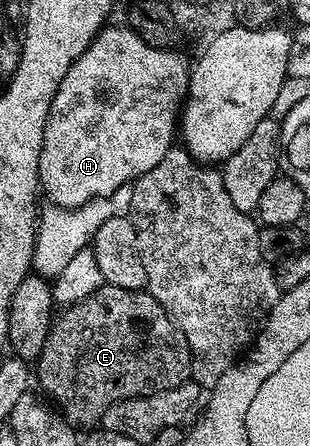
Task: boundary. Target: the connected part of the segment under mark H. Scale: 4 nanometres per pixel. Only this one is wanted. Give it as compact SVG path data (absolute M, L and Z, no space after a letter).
M105 27L99 35L86 47L84 54L75 61L66 71L66 79L62 79L62 87L58 87L58 95L54 95L54 103L50 107L48 122L44 128L44 142L42 143L42 155L40 156L40 184L43 196L53 201L53 206L61 209L77 209L94 197L108 197L114 191L131 186L137 177L146 175L150 167L158 167L164 156L174 147L172 136L178 133L178 118L182 113L182 106L188 95L188 75L190 61L176 49L159 49L150 47L131 27L124 29L112 29Z

